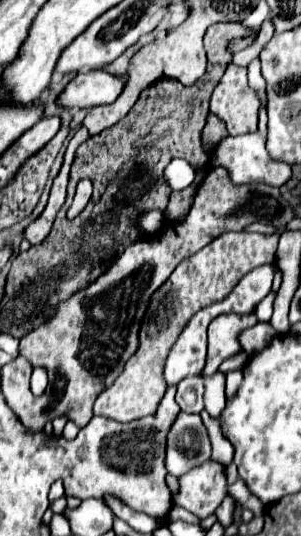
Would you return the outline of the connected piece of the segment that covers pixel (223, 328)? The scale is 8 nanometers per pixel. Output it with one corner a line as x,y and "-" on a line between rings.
221,315
209,325
209,355
205,369
209,375
217,371
217,367
231,355
235,355
241,347
237,341
237,335
253,327
257,323
257,317
251,315

